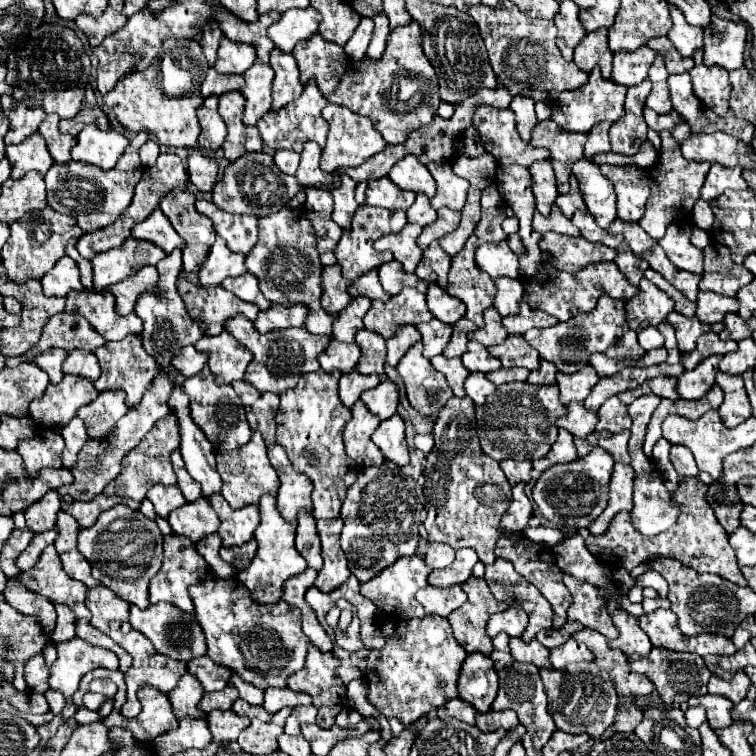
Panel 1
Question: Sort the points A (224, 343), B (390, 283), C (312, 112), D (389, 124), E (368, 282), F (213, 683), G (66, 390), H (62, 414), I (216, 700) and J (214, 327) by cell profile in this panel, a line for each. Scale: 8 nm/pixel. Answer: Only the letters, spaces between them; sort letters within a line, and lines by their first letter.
A
B
C
D
E
F
G H
I
J

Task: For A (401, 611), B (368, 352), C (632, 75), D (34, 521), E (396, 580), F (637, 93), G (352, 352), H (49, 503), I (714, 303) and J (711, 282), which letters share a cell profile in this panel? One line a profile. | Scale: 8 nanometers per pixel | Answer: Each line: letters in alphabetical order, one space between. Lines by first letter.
A E
B
C
D H
F
G
I
J

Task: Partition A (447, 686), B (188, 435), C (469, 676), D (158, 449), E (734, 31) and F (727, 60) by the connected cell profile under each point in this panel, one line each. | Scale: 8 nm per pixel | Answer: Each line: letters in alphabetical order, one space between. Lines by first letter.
A
B
C
D
E F

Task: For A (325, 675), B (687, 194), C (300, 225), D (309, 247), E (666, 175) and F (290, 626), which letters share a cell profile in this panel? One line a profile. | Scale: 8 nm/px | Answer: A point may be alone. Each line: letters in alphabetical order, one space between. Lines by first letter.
A
B E
C D
F

